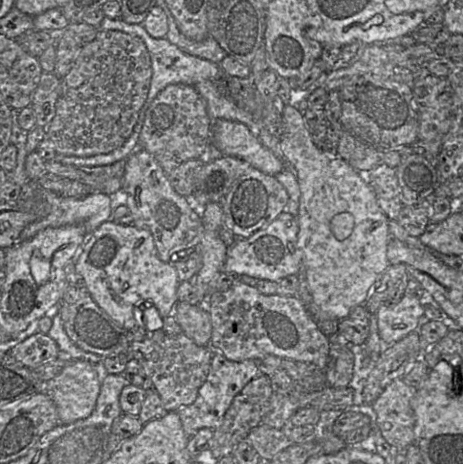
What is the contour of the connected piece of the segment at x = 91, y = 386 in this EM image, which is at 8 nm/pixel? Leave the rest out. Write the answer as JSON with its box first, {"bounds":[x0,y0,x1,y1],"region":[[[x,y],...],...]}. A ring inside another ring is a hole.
{"bounds":[41,360,100,424],"region":[[[74,360],[53,379],[41,382],[41,392],[49,394],[54,401],[61,424],[89,417],[100,388],[95,367],[85,360]]]}

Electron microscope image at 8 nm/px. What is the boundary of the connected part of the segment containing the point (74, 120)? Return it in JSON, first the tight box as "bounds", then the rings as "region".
{"bounds":[46,30,152,157],"region":[[[99,30],[96,37],[84,44],[70,72],[62,79],[56,112],[46,128],[57,154],[90,157],[107,154],[121,147],[130,137],[144,105],[152,77],[151,59],[144,41],[118,30]]]}

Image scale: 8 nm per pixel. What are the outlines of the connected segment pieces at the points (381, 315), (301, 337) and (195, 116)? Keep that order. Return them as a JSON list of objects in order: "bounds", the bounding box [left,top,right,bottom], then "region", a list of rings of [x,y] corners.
[{"bounds":[377,295,424,346],"region":[[[404,295],[394,306],[381,306],[377,313],[378,332],[384,346],[392,345],[418,331],[424,320],[424,302]]]},{"bounds":[209,277,330,369],"region":[[[238,277],[225,291],[213,291],[209,307],[212,335],[210,345],[220,349],[231,361],[255,359],[275,355],[295,361],[302,361],[325,369],[329,362],[330,342],[318,328],[303,303],[295,296],[264,295],[256,287],[243,283]]]},{"bounds":[139,84,211,161],"region":[[[171,84],[154,98],[146,111],[139,137],[139,148],[152,155],[171,153],[179,161],[199,159],[211,142],[211,119],[205,99],[185,84]]]}]

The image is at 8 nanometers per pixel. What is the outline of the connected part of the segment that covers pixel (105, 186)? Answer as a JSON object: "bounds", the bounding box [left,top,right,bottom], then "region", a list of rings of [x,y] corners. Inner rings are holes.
{"bounds":[45,159,126,196],"region":[[[126,159],[114,164],[95,167],[80,167],[45,161],[46,172],[90,186],[95,192],[109,196],[119,196],[125,173]]]}

